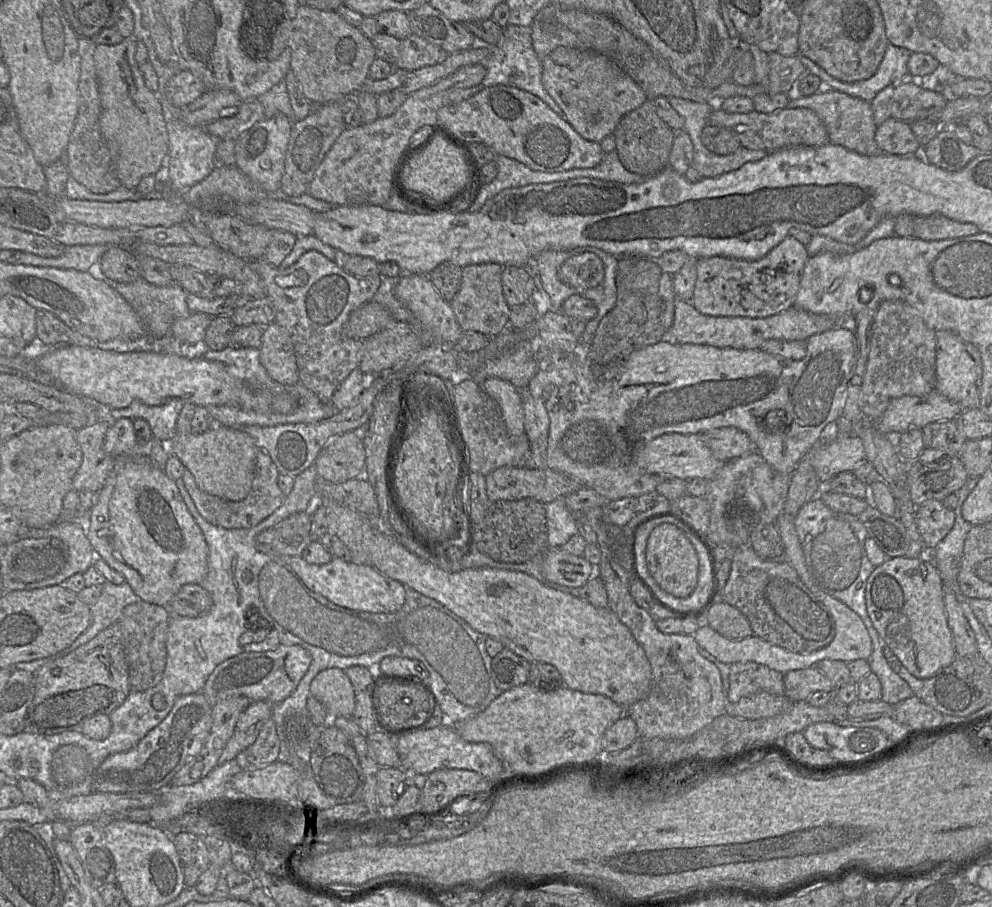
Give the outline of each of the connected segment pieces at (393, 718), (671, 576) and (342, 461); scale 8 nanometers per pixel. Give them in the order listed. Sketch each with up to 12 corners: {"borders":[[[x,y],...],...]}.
{"borders":[[[380,680],[375,694],[379,717],[405,726],[431,708],[418,685]],[[668,523],[648,537],[648,571],[678,598],[694,591],[698,557]],[[358,431],[329,440],[315,459],[318,476],[344,483],[361,477]]]}

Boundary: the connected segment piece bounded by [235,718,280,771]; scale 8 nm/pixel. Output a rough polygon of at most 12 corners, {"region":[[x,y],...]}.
{"region":[[269,718],[255,742],[236,756],[244,771],[278,761],[280,740]]}

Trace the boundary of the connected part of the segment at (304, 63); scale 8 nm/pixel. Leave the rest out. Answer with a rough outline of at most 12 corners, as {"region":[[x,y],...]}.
{"region":[[300,4],[284,40],[311,102],[354,96],[376,59],[336,11]]}

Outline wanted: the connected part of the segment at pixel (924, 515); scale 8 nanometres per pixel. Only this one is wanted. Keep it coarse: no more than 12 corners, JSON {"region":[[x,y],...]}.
{"region":[[942,501],[916,506],[915,519],[926,550],[952,529],[955,514]]}

